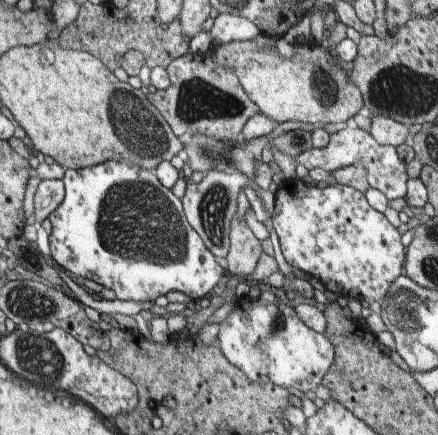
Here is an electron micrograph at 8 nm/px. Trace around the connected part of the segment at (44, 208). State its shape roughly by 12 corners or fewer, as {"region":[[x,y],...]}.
{"region":[[43,179],[34,196],[36,228],[63,202],[64,182]]}

